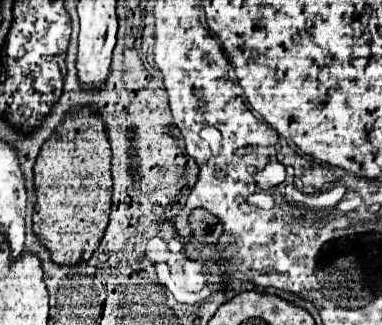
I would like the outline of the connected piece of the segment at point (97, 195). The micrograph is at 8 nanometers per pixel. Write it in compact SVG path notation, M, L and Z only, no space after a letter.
M89 108L75 110L65 116L65 122L45 142L35 162L35 194L37 204L33 212L33 232L41 244L51 252L51 262L59 266L77 266L87 262L97 250L111 210L111 146L105 136L105 126Z

